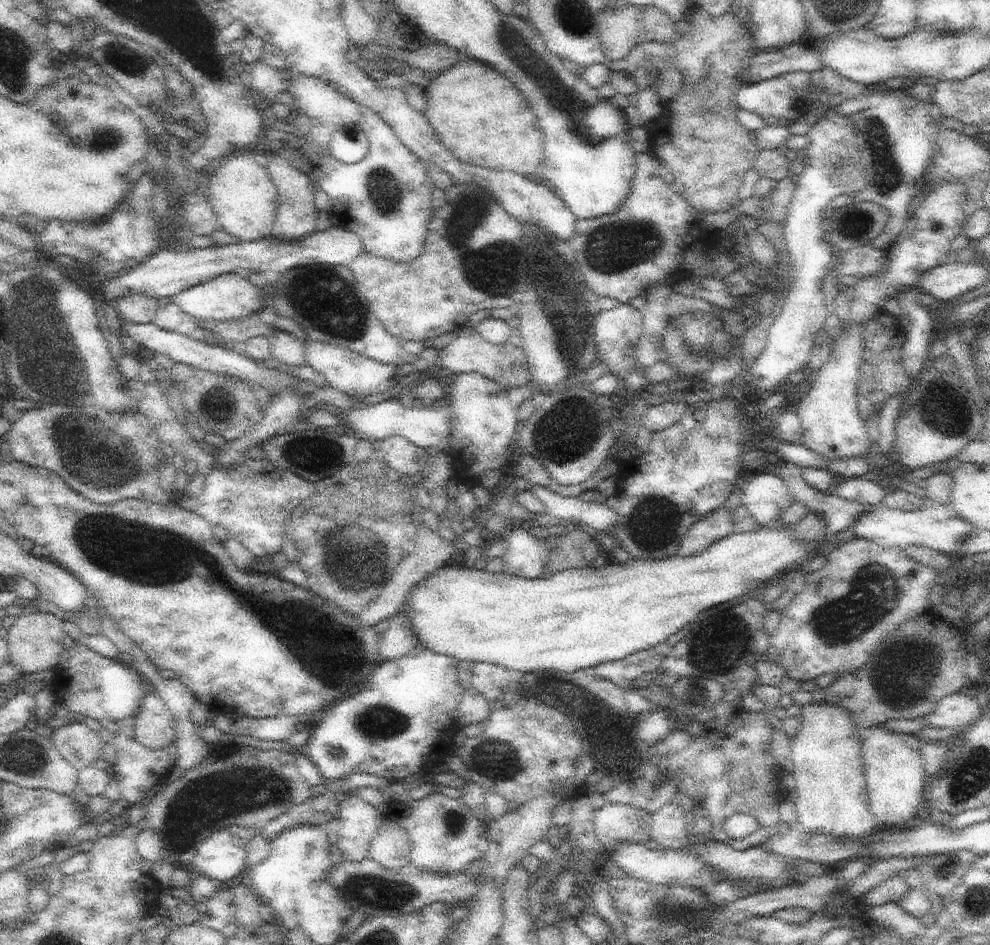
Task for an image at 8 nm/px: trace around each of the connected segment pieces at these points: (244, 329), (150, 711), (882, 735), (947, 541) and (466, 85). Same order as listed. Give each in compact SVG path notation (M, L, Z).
M190 315L188 320L193 320L201 328L220 334L222 338L226 338L228 342L236 347L250 340L250 338L257 336L264 335L271 340L271 336L275 333L274 326L263 323L257 315L252 315L248 320L236 319L236 322L219 321L218 319L201 319L198 317L192 318Z
M148 692L135 718L135 737L149 749L176 745L176 721L172 711L156 692Z
M884 725L875 726L869 730L868 737L863 740L863 763L865 764L865 777L867 780L867 793L872 812L880 822L880 828L899 829L904 822L916 816L918 804L925 800L924 780L928 780L922 747L924 742L916 735L894 732Z
M928 501L921 509L915 511L903 511L882 504L862 511L851 524L849 536L873 540L884 548L898 547L904 551L910 545L928 545L948 556L958 553L964 556L960 545L967 532L971 531L969 526L969 522L964 520L950 504L944 506L938 501Z
M459 53L460 60L446 72L432 76L432 81L425 89L428 104L423 113L432 125L438 140L460 162L478 165L495 171L512 171L524 175L536 175L537 168L544 160L545 148L543 132L525 96L495 68L484 64L470 55Z

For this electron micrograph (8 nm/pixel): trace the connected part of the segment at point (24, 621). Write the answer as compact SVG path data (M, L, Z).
M39 611L18 617L18 620L9 629L7 636L11 662L14 663L22 674L32 672L46 672L56 670L62 654L63 640L67 632L64 630L64 620L54 616L49 611Z

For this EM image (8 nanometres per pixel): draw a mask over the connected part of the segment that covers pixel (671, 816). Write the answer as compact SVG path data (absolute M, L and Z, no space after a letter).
M667 803L653 812L651 822L651 838L659 844L660 849L684 849L692 842L690 827L685 818L685 810L678 803Z

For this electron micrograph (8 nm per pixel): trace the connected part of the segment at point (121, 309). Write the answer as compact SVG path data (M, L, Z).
M127 292L114 303L122 321L152 323L157 315L158 299L144 293Z

